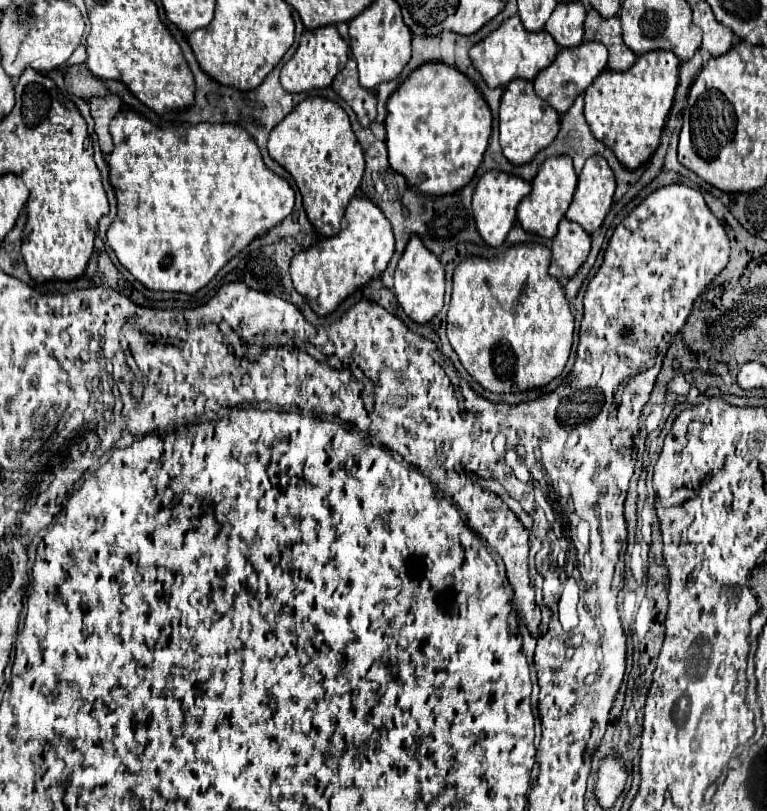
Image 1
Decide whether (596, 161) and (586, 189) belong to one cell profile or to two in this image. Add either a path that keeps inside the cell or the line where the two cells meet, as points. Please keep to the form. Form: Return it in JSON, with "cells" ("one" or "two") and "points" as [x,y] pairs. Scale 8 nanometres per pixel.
{"cells":"one","points":[[589,184]]}

